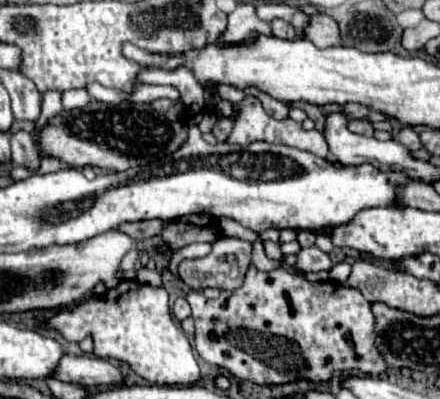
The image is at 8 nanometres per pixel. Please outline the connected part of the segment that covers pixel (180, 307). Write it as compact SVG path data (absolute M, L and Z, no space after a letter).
M177 298L175 304L173 304L173 316L175 316L177 320L183 320L183 318L187 318L189 314L191 314L191 308L189 308L187 300L185 300L185 298Z

